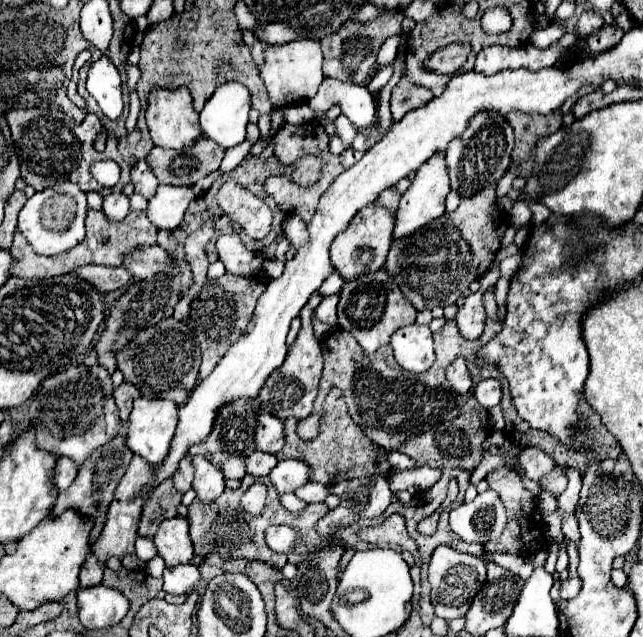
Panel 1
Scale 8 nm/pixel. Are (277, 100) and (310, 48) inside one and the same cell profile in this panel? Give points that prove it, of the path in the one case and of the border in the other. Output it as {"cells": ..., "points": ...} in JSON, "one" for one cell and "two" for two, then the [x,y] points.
{"cells":"one","points":[[285,74]]}

